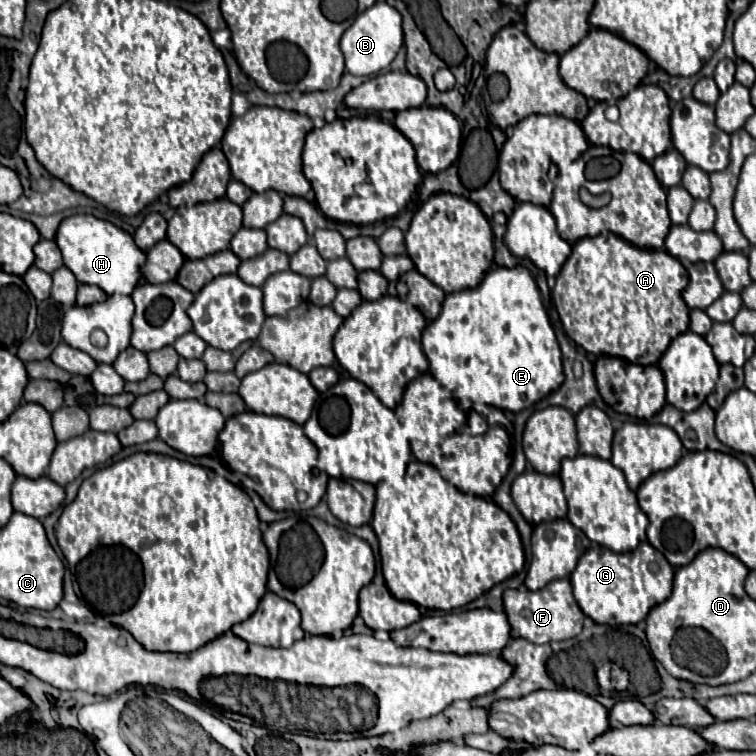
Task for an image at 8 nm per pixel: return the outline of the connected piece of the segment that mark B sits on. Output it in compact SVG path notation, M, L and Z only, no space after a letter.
M377 1L373 7L365 9L353 25L341 37L341 51L345 55L345 69L353 75L373 75L389 67L395 59L397 51L403 45L403 29L401 29L401 15L395 7L387 5L385 1Z

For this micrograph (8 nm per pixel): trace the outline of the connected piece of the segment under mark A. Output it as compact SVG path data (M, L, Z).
M603 231L599 233L597 237L583 237L579 239L575 245L573 245L573 251L569 255L569 259L565 261L563 269L559 271L557 275L557 283L555 283L555 289L553 289L553 303L557 307L557 313L561 317L561 323L563 323L563 329L565 333L579 345L583 347L587 353L593 353L593 355L613 355L613 357L623 357L625 361L631 361L635 365L655 365L659 361L659 357L665 353L667 345L679 335L679 333L685 333L689 329L689 307L685 305L681 293L683 289L687 287L687 271L685 267L681 265L679 259L675 259L673 255L669 255L667 251L661 251L661 249L639 249L635 245L631 245L629 241L621 239L619 235L611 233L611 231Z

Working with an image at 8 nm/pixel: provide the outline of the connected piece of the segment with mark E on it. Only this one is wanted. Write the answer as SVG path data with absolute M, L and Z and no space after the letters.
M495 267L473 289L445 295L443 309L423 331L430 373L447 389L503 411L531 407L563 383L561 351L541 303L539 287L525 267Z

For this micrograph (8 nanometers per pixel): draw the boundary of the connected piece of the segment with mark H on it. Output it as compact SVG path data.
M95 215L65 217L57 229L55 241L63 253L65 267L75 273L79 283L97 285L109 295L131 295L143 277L141 269L147 261L147 255L133 243L133 237L127 231L113 225L111 221L97 219Z

